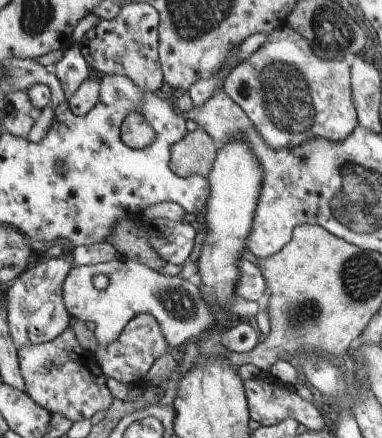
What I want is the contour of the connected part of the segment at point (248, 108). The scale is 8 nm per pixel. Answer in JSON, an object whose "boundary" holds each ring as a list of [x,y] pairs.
{"boundary":[[[288,25],[271,31],[258,51],[232,68],[223,81],[223,90],[244,110],[265,142],[273,148],[296,147],[307,139],[318,137],[342,142],[359,125],[349,65],[345,61],[320,59],[309,41]]]}

